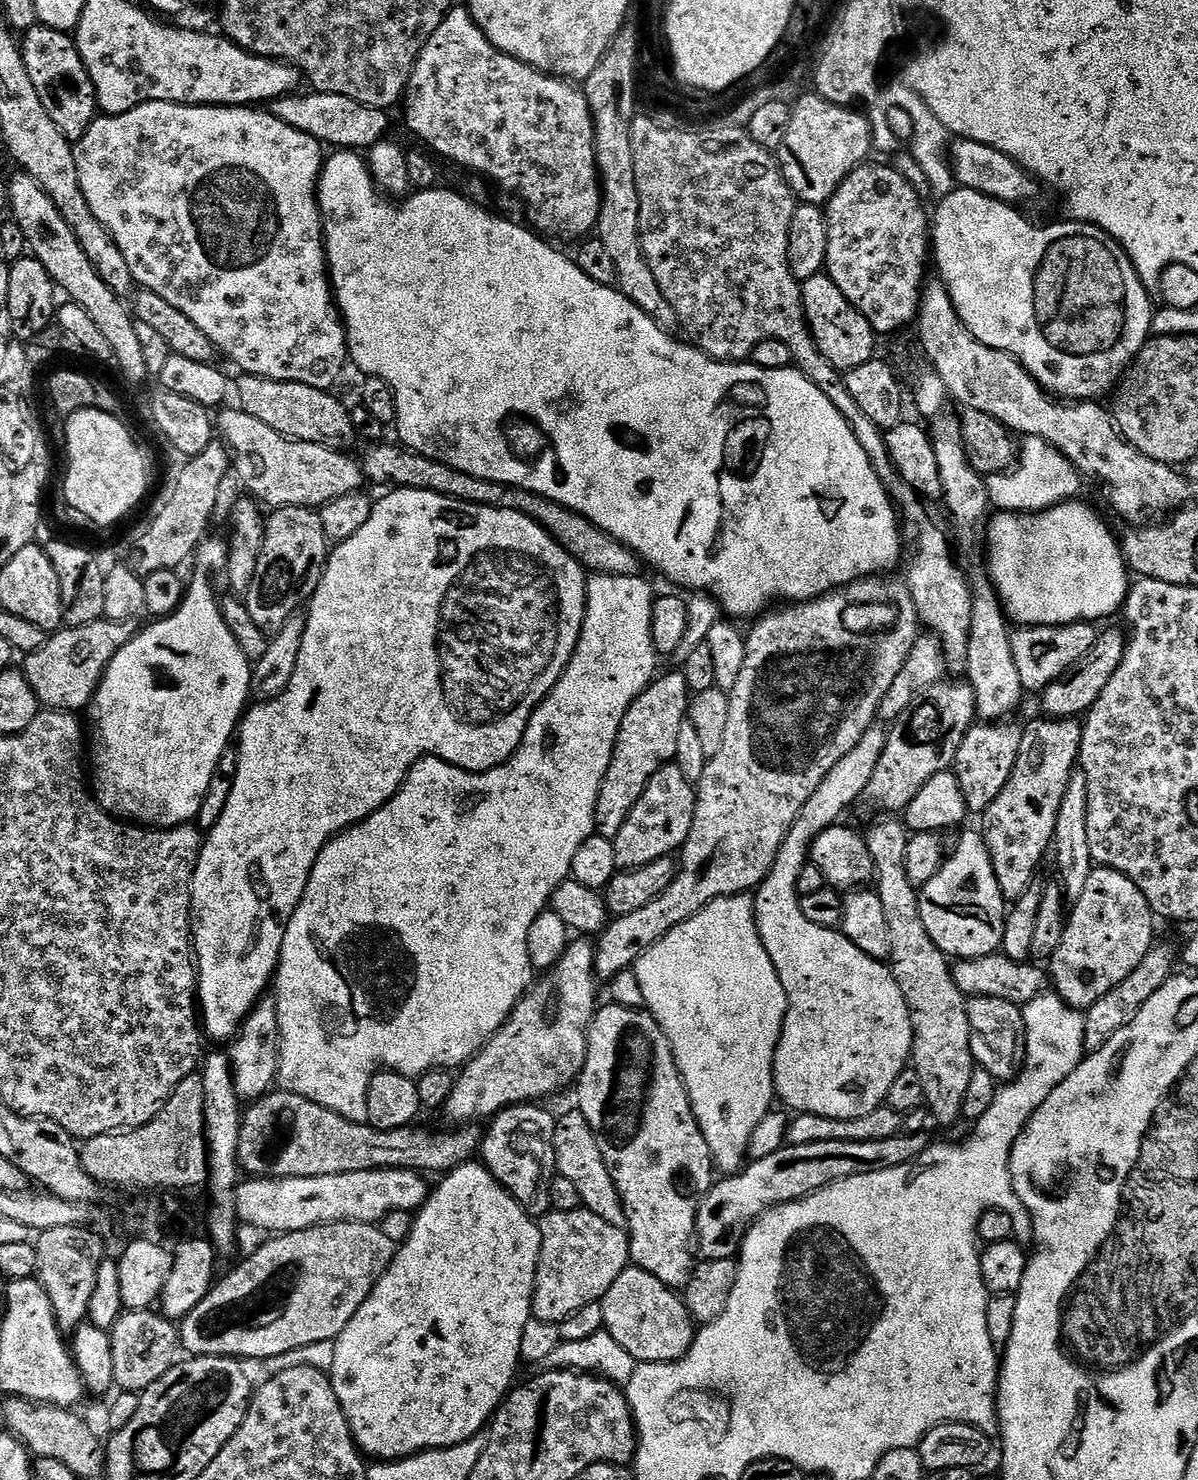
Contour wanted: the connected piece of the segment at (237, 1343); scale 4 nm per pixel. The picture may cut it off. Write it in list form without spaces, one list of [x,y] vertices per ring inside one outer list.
[[[338,1222],[337,1224],[327,1224],[326,1226],[314,1226],[297,1232],[276,1234],[265,1240],[268,1241],[261,1248],[254,1249],[233,1272],[228,1272],[225,1276],[223,1273],[213,1283],[212,1289],[206,1294],[206,1298],[202,1298],[202,1302],[198,1302],[198,1306],[194,1306],[194,1310],[190,1310],[190,1314],[186,1314],[183,1320],[179,1321],[178,1344],[183,1351],[184,1348],[188,1351],[185,1353],[189,1357],[231,1356],[244,1362],[249,1362],[248,1360],[272,1360],[275,1356],[284,1356],[287,1352],[296,1352],[299,1348],[308,1348],[311,1344],[324,1344],[327,1340],[328,1343],[335,1341],[336,1337],[342,1334],[342,1330],[346,1330],[350,1318],[354,1318],[354,1314],[360,1309],[362,1302],[366,1302],[366,1298],[370,1298],[375,1284],[382,1278],[382,1274],[386,1274],[391,1260],[395,1258],[398,1247],[394,1242],[390,1242],[390,1238],[386,1238],[386,1234],[382,1234],[382,1230],[377,1225],[355,1224],[354,1222]]]

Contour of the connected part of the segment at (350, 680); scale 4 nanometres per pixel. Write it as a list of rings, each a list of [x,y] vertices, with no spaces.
[[[393,487],[392,492],[385,494],[381,500],[377,499],[372,506],[370,522],[354,534],[354,538],[346,538],[346,542],[335,545],[328,553],[328,564],[324,567],[322,578],[318,582],[316,592],[312,599],[306,604],[305,634],[302,637],[302,648],[299,651],[297,666],[294,669],[293,677],[283,693],[265,699],[263,702],[256,702],[245,711],[238,725],[238,741],[240,748],[236,752],[236,767],[232,776],[232,789],[230,798],[226,802],[226,810],[222,810],[222,818],[212,828],[207,829],[200,845],[200,857],[196,863],[196,872],[192,875],[192,939],[194,941],[194,955],[196,958],[196,994],[198,997],[198,1012],[202,1017],[202,1028],[206,1033],[207,1039],[231,1041],[240,1030],[240,1023],[250,1014],[250,1010],[269,991],[273,983],[276,970],[280,966],[280,951],[282,950],[282,938],[286,934],[286,926],[290,918],[294,918],[294,910],[298,910],[298,902],[302,902],[302,894],[308,885],[308,876],[312,872],[314,862],[318,854],[331,841],[333,836],[344,831],[345,828],[353,828],[358,822],[362,822],[370,814],[377,812],[390,798],[394,798],[397,790],[404,785],[408,778],[408,771],[423,756],[440,756],[446,762],[458,766],[467,772],[485,772],[491,768],[497,768],[504,764],[518,750],[518,746],[524,737],[524,731],[528,728],[528,720],[532,716],[532,711],[538,707],[548,696],[548,692],[558,682],[558,678],[566,670],[570,658],[576,649],[576,643],[580,637],[580,631],[584,625],[584,613],[586,611],[586,569],[576,561],[567,550],[558,543],[551,533],[539,524],[537,520],[532,520],[526,514],[514,510],[513,508],[496,508],[486,504],[471,504],[465,500],[455,500],[449,496],[443,496],[430,490],[418,490],[417,488],[397,488]]]

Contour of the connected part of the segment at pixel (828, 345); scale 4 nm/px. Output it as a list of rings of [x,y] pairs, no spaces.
[[[826,274],[812,276],[802,284],[802,298],[804,299],[804,313],[808,318],[808,325],[812,327],[812,337],[816,345],[826,358],[836,368],[847,370],[854,366],[862,366],[862,362],[870,362],[877,355],[876,340],[878,333],[872,329],[870,322],[852,303],[842,294]]]

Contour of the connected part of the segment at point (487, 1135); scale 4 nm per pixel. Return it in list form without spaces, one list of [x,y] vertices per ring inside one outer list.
[[[539,1103],[510,1104],[491,1117],[492,1124],[482,1136],[482,1164],[498,1183],[533,1218],[543,1218],[552,1208],[552,1182],[558,1175],[554,1154],[557,1117]]]

